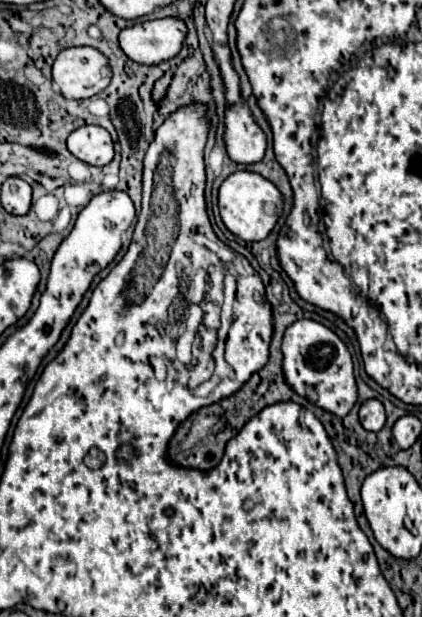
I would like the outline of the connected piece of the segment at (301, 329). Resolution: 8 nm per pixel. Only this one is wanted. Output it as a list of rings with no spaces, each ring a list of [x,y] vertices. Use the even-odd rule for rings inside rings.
[[[300,319],[286,329],[282,353],[286,381],[298,395],[310,399],[314,405],[334,415],[346,415],[354,407],[358,391],[356,379],[352,375],[352,357],[346,343],[332,329],[312,319]]]

